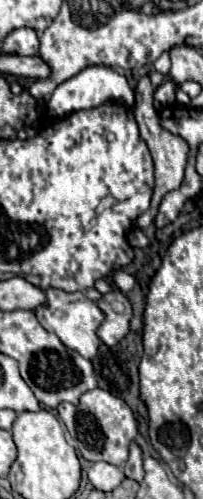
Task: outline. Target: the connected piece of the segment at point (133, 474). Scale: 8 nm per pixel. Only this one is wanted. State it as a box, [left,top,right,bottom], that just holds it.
[123,442,145,482]

